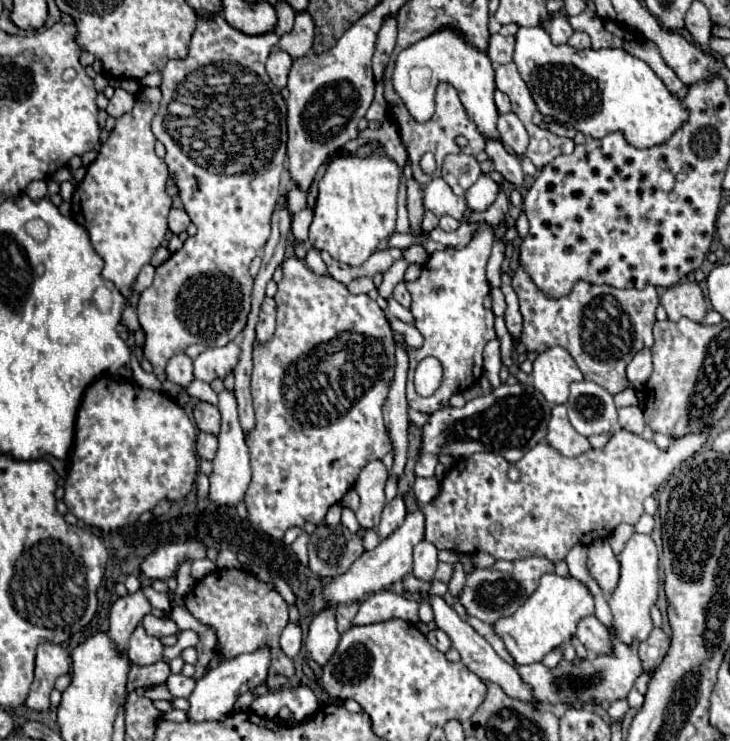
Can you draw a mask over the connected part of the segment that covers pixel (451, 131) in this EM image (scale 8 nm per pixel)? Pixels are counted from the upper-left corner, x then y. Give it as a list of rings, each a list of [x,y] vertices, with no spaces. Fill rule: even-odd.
[[[394,61],[388,63],[386,71],[384,71],[384,99],[388,101],[390,105],[390,117],[396,121],[398,125],[398,131],[400,131],[400,139],[408,151],[408,157],[412,161],[412,171],[414,171],[414,179],[420,183],[420,185],[428,185],[434,177],[440,175],[440,167],[442,167],[442,161],[446,155],[450,153],[464,153],[464,155],[478,155],[482,149],[484,149],[484,137],[478,133],[476,125],[472,121],[468,121],[468,115],[460,103],[459,95],[456,93],[456,89],[448,83],[444,83],[444,87],[438,87],[436,91],[436,113],[434,117],[428,121],[428,123],[414,123],[414,119],[410,117],[410,113],[406,111],[406,107],[400,105],[400,99],[398,99],[398,93],[394,91],[392,87],[392,71],[394,71]],[[458,135],[464,135],[468,139],[468,147],[458,147],[456,145],[456,137]],[[424,153],[434,153],[436,155],[436,165],[438,165],[438,171],[434,175],[426,175],[424,171],[420,171],[420,157]]]

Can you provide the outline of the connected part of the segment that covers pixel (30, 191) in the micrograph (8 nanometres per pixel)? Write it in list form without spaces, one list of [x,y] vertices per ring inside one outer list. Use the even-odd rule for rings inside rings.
[[[34,181],[28,185],[26,189],[26,195],[32,199],[32,201],[40,201],[48,195],[48,189],[46,189],[46,181]]]

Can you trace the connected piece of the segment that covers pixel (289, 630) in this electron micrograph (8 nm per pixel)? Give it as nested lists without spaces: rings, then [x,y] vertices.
[[[290,605],[288,609],[290,609],[290,623],[286,625],[286,629],[280,635],[280,649],[284,651],[286,657],[294,659],[302,647],[302,629],[298,625],[298,619],[300,619],[298,609],[294,605]]]

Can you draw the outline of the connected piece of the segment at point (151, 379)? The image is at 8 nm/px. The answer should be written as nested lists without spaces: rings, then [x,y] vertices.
[[[132,357],[130,369],[132,369],[132,379],[134,379],[134,383],[136,383],[138,387],[142,387],[142,389],[150,389],[150,391],[162,391],[162,383],[156,379],[156,375],[146,373],[146,371],[138,365],[136,357]]]

